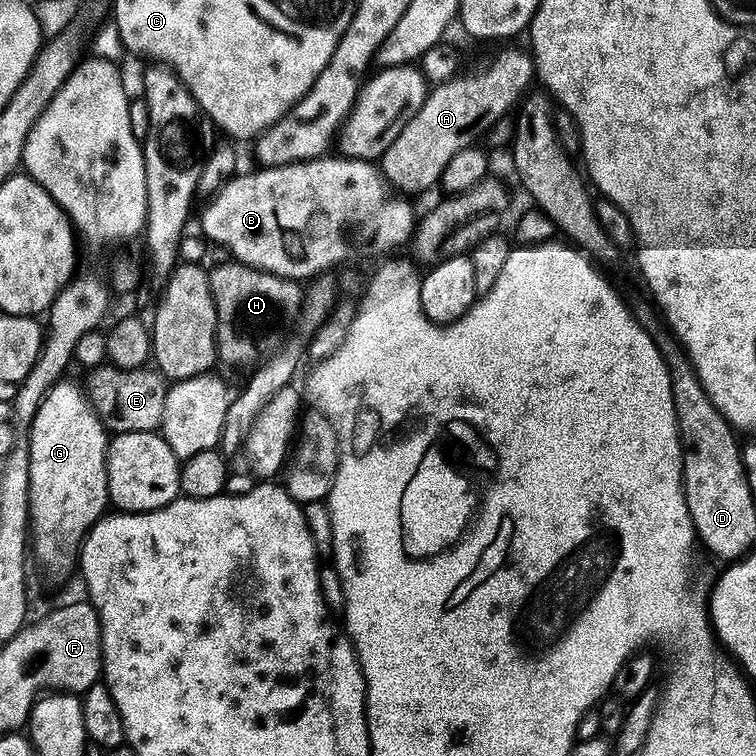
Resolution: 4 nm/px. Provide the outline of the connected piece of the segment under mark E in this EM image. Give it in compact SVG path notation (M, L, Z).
M106 364L93 369L89 376L86 394L109 433L159 433L163 429L170 384L159 371L148 366L138 369L120 369Z

